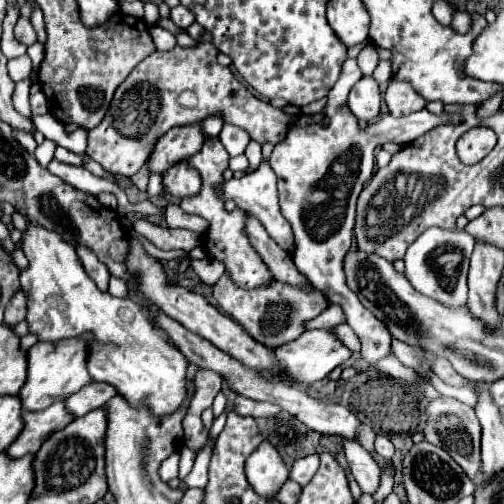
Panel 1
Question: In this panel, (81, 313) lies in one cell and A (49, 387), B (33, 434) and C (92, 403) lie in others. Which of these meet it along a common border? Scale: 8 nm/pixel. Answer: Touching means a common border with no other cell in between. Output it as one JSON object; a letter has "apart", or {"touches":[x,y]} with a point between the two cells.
{"A":{"touches":[75,336]},"B":"apart","C":{"touches":[109,383]}}

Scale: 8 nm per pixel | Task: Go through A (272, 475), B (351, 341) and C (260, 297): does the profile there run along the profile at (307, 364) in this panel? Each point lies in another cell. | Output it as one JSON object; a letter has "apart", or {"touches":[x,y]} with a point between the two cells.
{"A":"apart","B":{"touches":[340,341]},"C":{"touches":[289,340]}}

